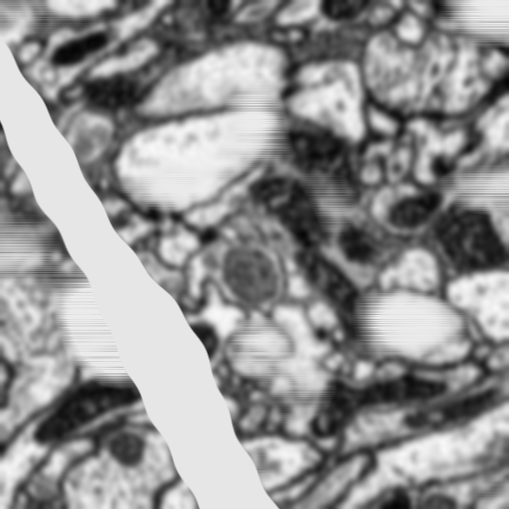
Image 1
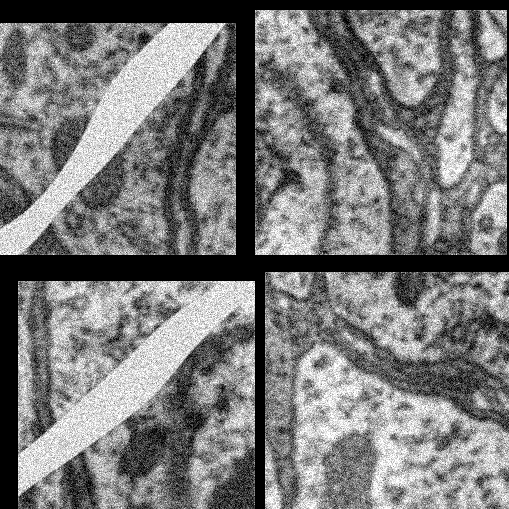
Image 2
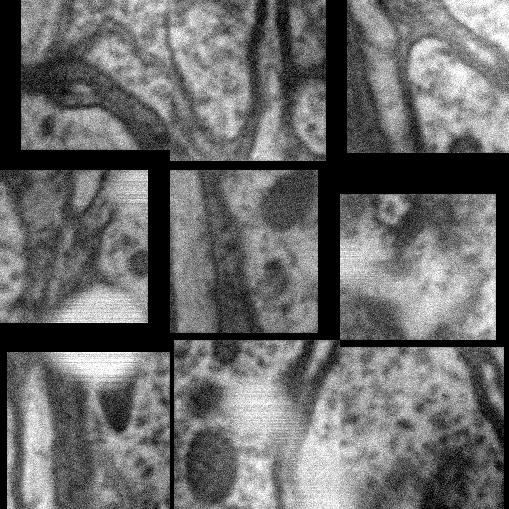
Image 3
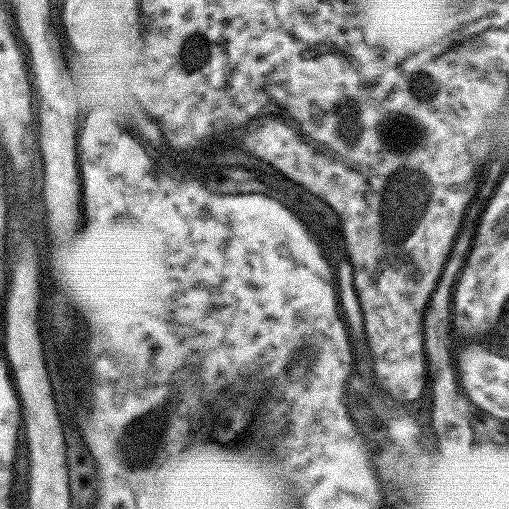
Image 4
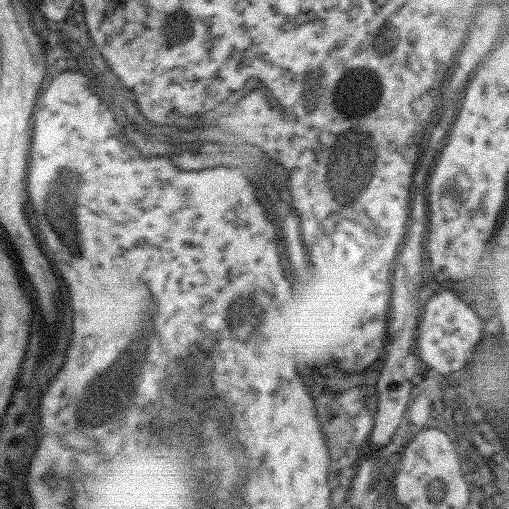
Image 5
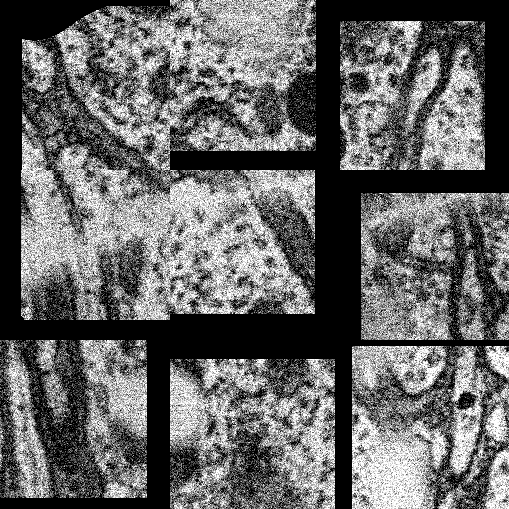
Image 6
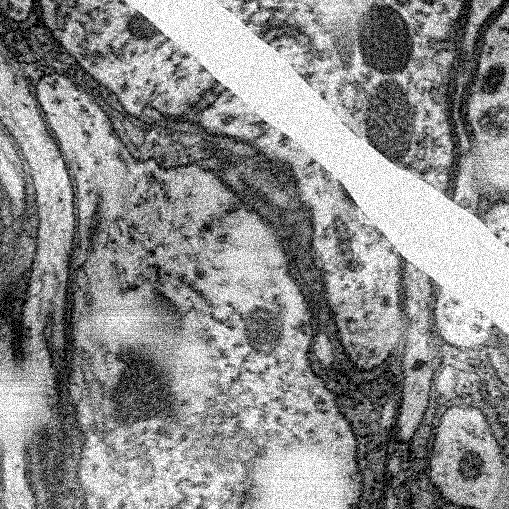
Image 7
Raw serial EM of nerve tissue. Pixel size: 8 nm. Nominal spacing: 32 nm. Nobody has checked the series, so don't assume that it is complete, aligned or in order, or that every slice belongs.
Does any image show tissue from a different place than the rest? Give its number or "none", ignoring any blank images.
1

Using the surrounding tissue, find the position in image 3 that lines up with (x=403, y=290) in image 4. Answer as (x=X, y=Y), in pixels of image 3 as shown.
(x=218, y=25)

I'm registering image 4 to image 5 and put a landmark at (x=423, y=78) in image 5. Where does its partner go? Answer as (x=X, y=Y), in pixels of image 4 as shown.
(x=472, y=123)

